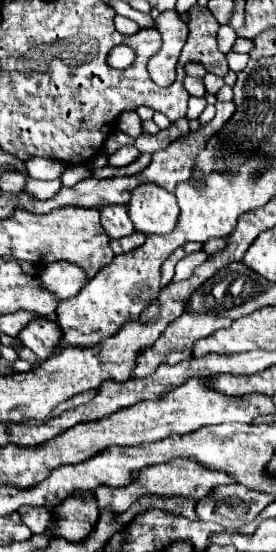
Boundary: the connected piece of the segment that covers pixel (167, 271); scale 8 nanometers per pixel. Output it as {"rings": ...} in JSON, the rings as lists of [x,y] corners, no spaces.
{"rings":[[[186,243],[184,247],[176,249],[176,251],[166,259],[166,263],[162,265],[162,285],[168,285],[168,283],[172,281],[174,267],[176,267],[176,263],[178,263],[182,257],[186,257],[186,255],[190,255],[190,253],[194,253],[194,251],[200,251],[200,249],[202,249],[202,243]]]}

